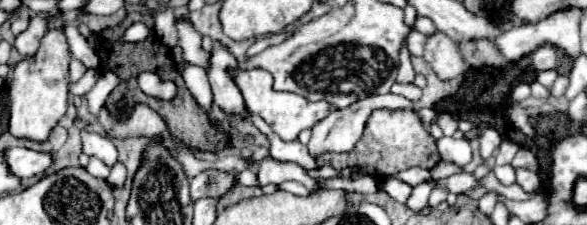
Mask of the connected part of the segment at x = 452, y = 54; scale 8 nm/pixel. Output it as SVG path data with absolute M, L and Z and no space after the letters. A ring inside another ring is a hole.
M435 31L427 37L423 57L441 79L453 79L467 69L455 41L441 31Z

